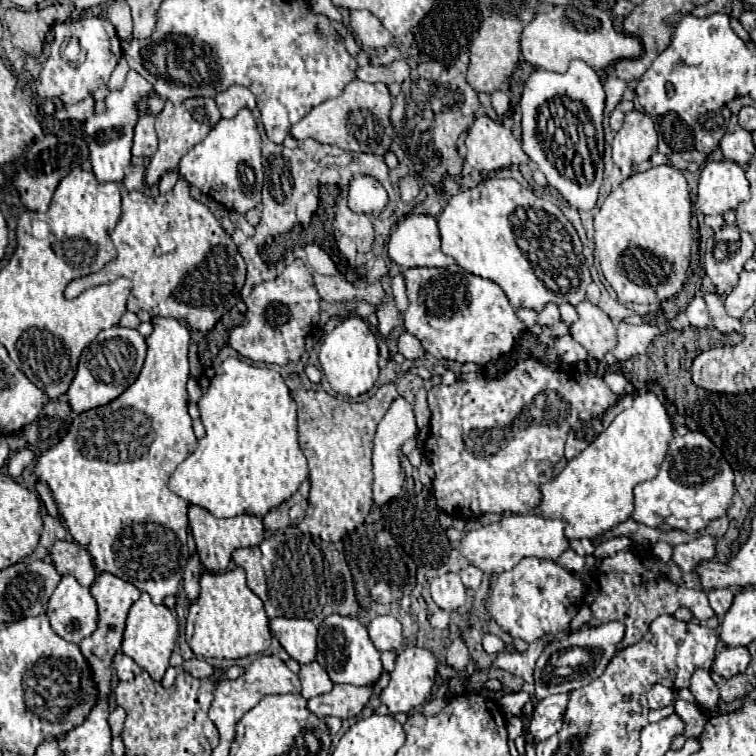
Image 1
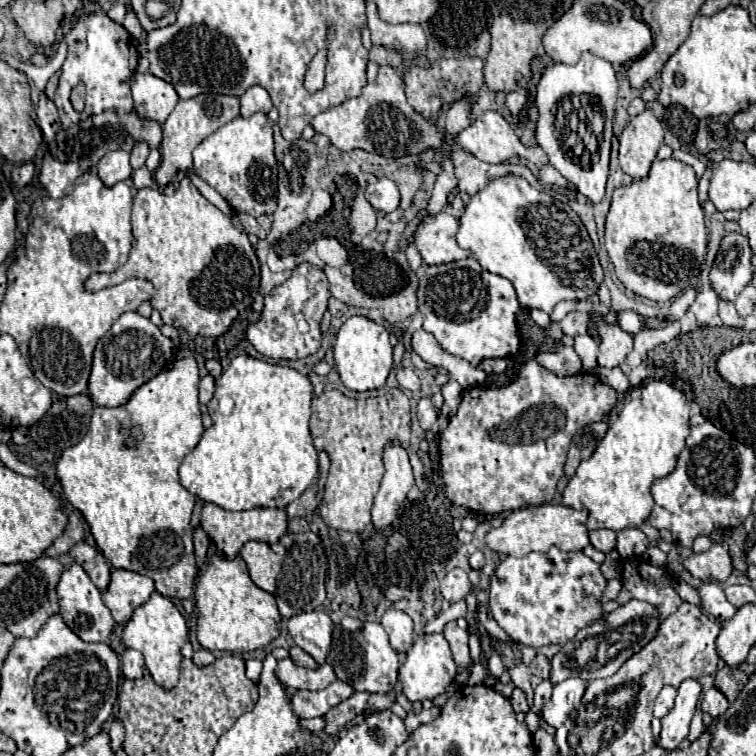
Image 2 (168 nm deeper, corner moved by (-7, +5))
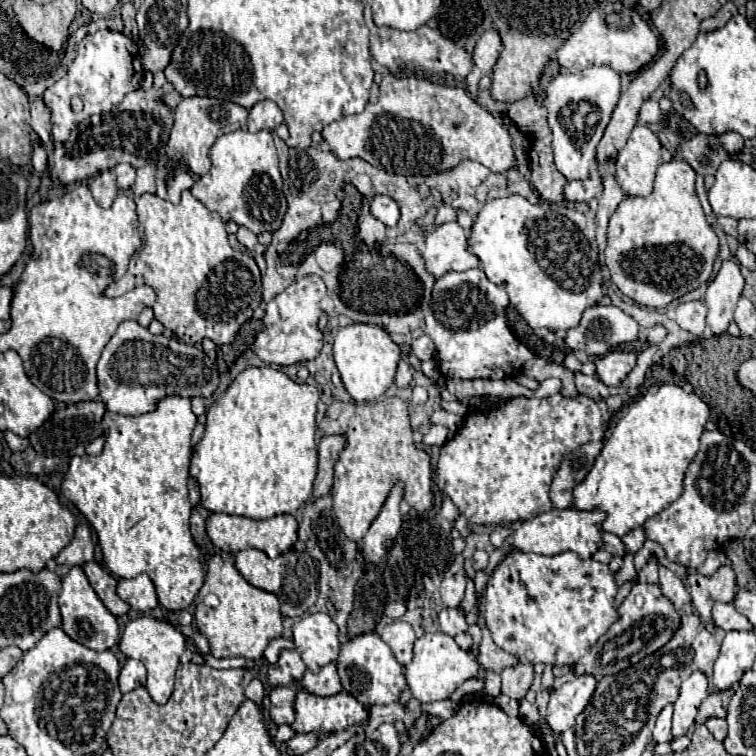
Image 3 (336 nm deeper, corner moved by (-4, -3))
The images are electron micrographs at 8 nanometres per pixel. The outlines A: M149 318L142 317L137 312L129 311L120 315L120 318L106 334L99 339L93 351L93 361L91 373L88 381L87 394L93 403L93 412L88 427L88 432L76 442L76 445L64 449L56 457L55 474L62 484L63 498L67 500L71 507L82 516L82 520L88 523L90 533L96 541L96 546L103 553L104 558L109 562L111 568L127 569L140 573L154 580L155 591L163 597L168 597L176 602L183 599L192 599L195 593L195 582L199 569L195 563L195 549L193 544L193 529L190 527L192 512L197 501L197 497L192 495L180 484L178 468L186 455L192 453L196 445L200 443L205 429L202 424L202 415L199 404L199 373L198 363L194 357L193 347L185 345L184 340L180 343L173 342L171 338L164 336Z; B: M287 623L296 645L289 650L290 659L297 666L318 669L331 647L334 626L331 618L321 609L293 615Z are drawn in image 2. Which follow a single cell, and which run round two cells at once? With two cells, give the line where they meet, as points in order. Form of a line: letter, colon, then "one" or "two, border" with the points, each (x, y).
A: two, border (177, 344), (167, 365), (146, 380), (124, 402), (113, 407), (93, 406)
B: two, border (296, 646), (302, 648), (319, 663)

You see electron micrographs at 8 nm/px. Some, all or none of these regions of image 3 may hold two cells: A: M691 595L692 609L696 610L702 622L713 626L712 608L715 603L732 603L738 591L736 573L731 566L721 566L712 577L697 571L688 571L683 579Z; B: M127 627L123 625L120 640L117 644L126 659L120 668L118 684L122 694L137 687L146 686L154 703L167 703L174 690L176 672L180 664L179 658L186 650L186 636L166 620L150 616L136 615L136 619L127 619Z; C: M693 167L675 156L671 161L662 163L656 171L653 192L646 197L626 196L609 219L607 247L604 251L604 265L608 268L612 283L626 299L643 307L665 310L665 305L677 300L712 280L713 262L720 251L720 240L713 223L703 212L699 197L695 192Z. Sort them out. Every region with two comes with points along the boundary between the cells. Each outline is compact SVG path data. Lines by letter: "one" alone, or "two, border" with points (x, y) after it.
A: one
B: two, border (127, 658), (134, 658), (142, 662), (145, 667), (146, 685)
C: one

